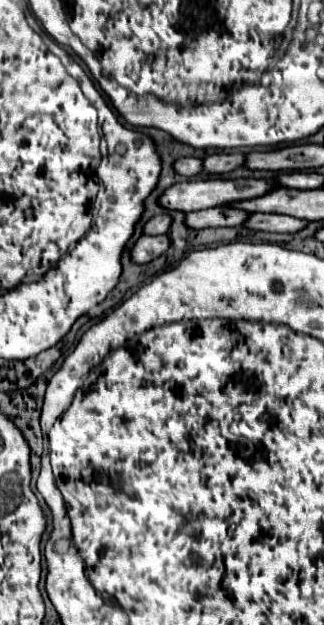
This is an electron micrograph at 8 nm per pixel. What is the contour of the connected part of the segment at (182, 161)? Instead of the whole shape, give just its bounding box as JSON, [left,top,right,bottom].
[175,158,205,178]

